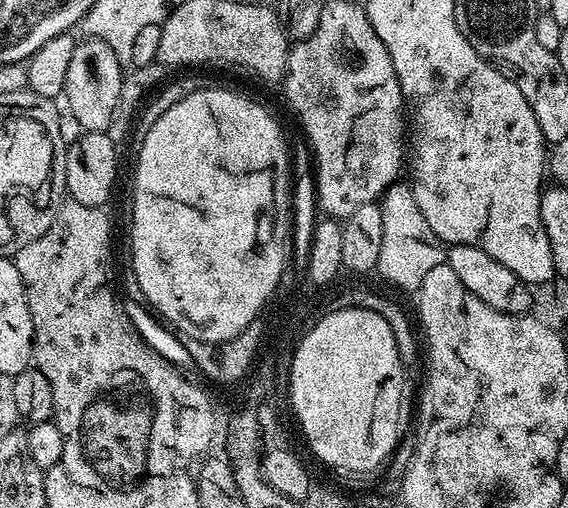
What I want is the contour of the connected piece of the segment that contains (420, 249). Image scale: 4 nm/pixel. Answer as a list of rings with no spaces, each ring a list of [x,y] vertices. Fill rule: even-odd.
[[[410,184],[390,185],[381,198],[381,204],[385,219],[385,235],[381,238],[381,255],[377,273],[399,289],[418,291],[425,275],[429,275],[433,267],[444,264],[444,246],[439,237],[433,235],[433,227],[429,227],[425,215],[421,215],[421,207],[417,207],[417,199],[413,199]]]

